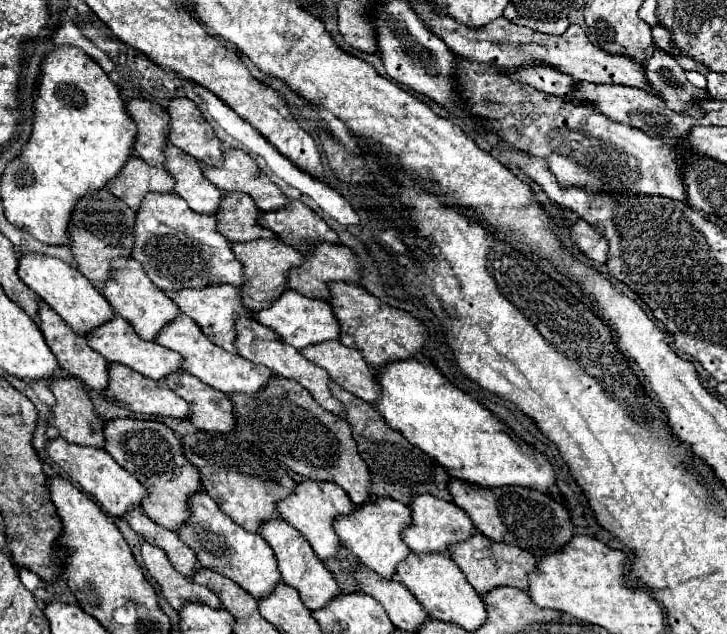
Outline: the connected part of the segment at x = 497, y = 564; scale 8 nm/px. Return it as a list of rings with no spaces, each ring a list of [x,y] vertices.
[[[477,534],[461,544],[453,544],[451,558],[457,562],[457,566],[467,576],[469,584],[479,594],[487,594],[487,592],[495,590],[495,586],[513,586],[519,590],[527,590],[529,574],[537,572],[535,556],[531,556],[529,552],[525,552],[517,546],[509,546],[503,542],[489,542],[489,538],[485,538],[483,534]]]

